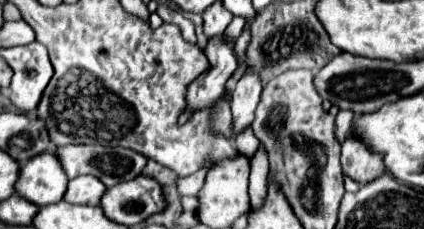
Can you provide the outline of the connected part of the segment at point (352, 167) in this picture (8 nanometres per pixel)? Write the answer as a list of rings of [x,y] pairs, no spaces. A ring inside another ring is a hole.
[[[352,137],[342,143],[342,169],[344,169],[344,175],[352,177],[354,181],[362,185],[386,173],[382,159],[370,153],[360,141]]]

